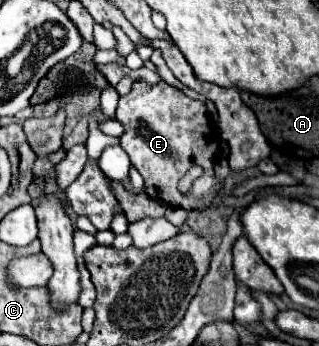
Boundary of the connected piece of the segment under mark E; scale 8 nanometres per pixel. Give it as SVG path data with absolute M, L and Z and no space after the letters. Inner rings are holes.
M135 82L133 90L127 96L119 98L115 118L125 126L121 148L129 154L131 164L143 176L147 194L151 198L161 200L167 206L185 210L207 208L209 204L215 204L217 192L223 188L213 178L213 160L219 151L220 139L211 128L203 102L191 100L181 90L165 82L155 86L149 86L147 82ZM193 164L205 168L205 182L195 184L187 194L179 194L177 182Z

